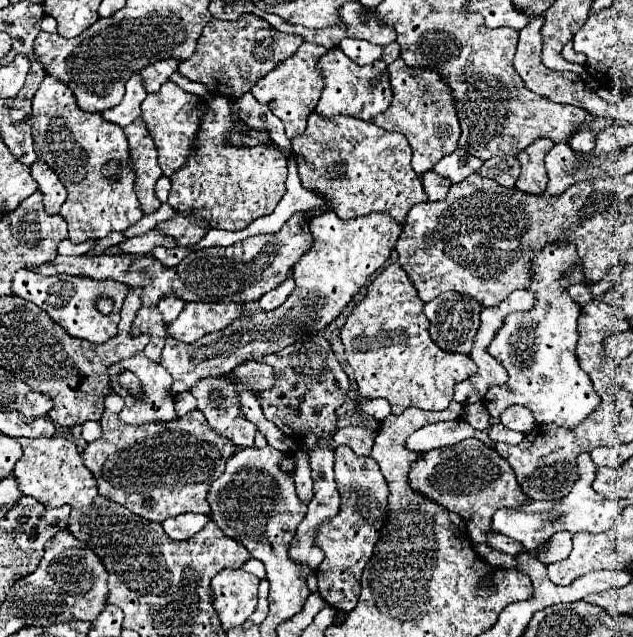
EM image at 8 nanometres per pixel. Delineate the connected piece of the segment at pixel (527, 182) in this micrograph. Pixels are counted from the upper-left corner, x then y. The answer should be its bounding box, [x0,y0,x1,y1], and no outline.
[516,138,554,194]

